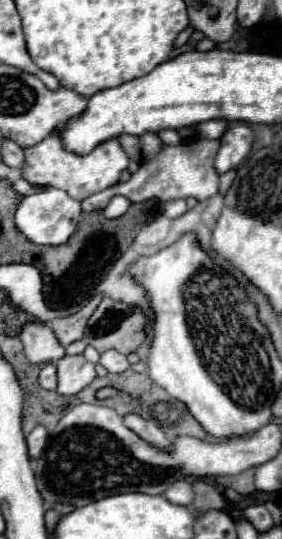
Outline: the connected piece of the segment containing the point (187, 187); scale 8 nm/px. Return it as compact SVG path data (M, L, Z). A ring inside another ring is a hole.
M188 140L178 146L164 146L154 162L142 162L138 172L132 174L132 178L124 184L116 184L104 192L98 192L86 200L82 200L82 210L104 210L108 200L116 194L126 196L130 202L146 202L146 200L178 200L178 198L196 198L196 200L208 200L210 196L218 194L218 174L214 170L214 158L218 154L218 140Z

